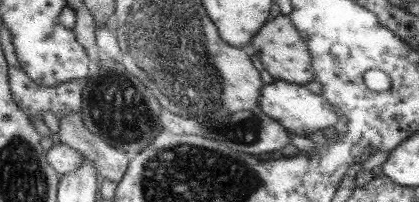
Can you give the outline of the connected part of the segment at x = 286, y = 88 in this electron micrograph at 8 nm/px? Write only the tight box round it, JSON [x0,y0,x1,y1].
[258,80,343,137]

